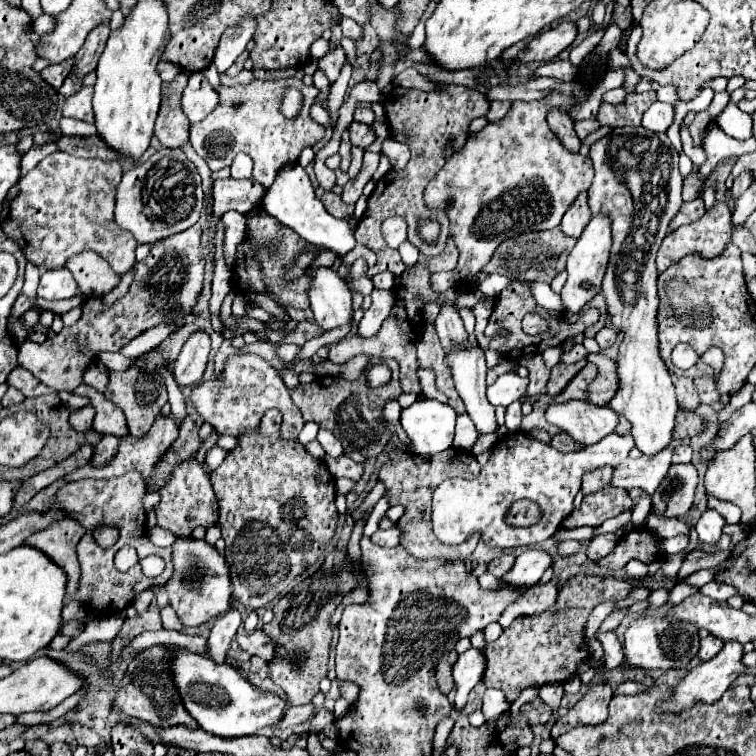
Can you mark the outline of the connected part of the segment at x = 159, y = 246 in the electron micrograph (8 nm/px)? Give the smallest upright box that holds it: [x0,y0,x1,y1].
[19,223,205,391]

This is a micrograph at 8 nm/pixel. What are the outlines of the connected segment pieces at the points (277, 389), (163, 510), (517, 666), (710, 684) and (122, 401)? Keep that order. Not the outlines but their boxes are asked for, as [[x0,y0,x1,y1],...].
[[191,353,305,441],[155,459,219,537],[483,573,631,703],[659,641,745,713],[103,349,167,437]]

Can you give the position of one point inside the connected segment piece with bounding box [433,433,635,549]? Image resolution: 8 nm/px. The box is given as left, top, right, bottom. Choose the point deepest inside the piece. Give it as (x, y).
(525, 468)

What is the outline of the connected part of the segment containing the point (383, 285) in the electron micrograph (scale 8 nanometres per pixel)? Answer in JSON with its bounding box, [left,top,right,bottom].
[373,271,393,289]

